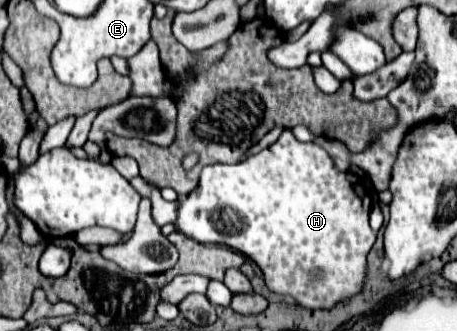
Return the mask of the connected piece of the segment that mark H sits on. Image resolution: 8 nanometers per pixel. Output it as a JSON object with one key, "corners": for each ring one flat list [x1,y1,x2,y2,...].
{"corners":[[285,129,271,147,253,157,235,165,203,167,199,185,189,195,179,197,177,227,183,235,199,243,227,245,253,259,273,293,291,295,307,309,331,309,339,301,363,291,367,253,375,243,375,233,369,227,369,211,371,197,355,173,341,173,319,145,301,143]]}

